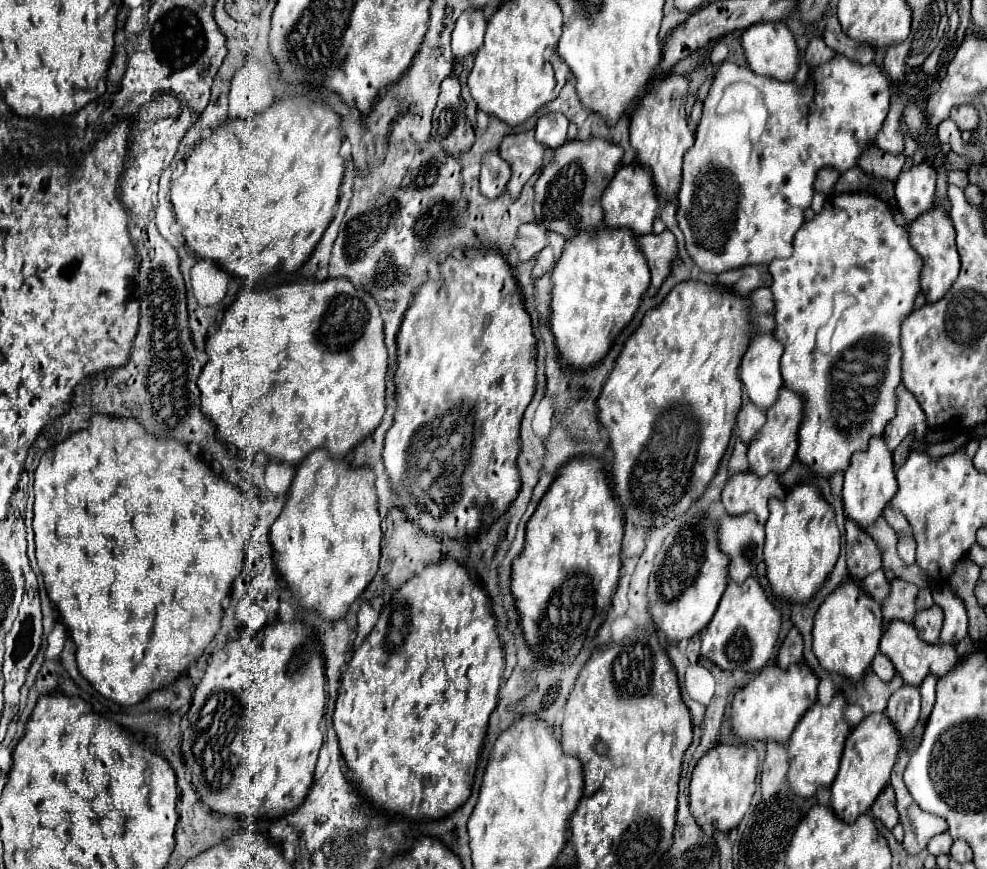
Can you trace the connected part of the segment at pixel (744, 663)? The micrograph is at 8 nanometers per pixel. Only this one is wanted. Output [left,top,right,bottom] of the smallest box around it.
[700,577,780,673]

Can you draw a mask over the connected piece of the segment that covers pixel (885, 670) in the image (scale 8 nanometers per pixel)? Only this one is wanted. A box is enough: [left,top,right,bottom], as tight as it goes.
[872,653,896,681]

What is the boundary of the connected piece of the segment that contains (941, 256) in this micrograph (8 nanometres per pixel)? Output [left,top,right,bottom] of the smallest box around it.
[908,207,960,301]

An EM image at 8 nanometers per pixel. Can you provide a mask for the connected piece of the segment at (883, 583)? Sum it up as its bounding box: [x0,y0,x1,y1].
[862,571,890,603]

